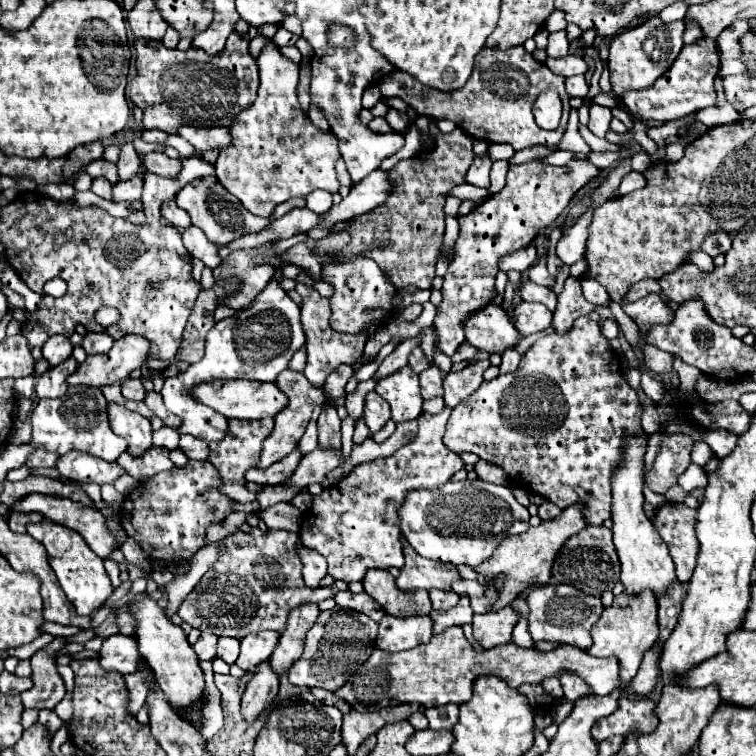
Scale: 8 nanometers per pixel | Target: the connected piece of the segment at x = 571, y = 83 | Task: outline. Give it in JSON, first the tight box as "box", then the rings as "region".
{"box":[566,76,588,98],"region":[[[572,76],[572,78],[566,78],[566,92],[570,96],[580,96],[584,98],[588,94],[588,84],[584,80],[584,76]]]}

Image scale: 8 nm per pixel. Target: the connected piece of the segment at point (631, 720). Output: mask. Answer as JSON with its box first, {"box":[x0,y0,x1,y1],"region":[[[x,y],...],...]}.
{"box":[592,694,658,742],"region":[[[624,694],[618,700],[616,712],[602,718],[592,728],[592,738],[596,742],[606,740],[612,734],[628,734],[628,732],[652,732],[658,726],[658,718],[654,716],[654,698],[634,698],[634,694]]]}

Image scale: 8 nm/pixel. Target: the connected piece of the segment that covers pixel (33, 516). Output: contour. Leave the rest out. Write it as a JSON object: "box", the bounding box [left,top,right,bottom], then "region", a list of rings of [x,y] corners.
{"box":[8,512,44,532],"region":[[[14,512],[8,518],[12,532],[26,532],[26,524],[40,522],[40,520],[44,520],[44,516],[42,514],[36,514],[36,512],[30,512],[30,514],[18,514],[18,512]]]}

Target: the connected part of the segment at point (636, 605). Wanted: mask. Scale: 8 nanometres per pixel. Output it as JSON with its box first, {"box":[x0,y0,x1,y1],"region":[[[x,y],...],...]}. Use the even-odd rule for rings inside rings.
{"box":[586,590,658,686],"region":[[[648,590],[642,594],[636,594],[636,596],[620,594],[618,598],[614,598],[614,604],[602,612],[600,620],[590,630],[594,644],[586,652],[590,656],[616,656],[620,662],[622,686],[630,684],[630,680],[636,676],[636,672],[640,668],[640,662],[642,662],[646,650],[650,650],[650,646],[654,646],[654,642],[658,640],[656,610],[658,610],[658,602],[656,602],[654,594]]]}

